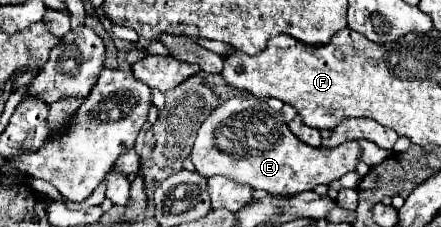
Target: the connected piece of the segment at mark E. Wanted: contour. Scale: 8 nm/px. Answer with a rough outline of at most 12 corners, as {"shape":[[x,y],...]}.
{"shape":[[233,97],[191,161],[273,195],[355,169],[357,141],[311,147],[265,99]]}

